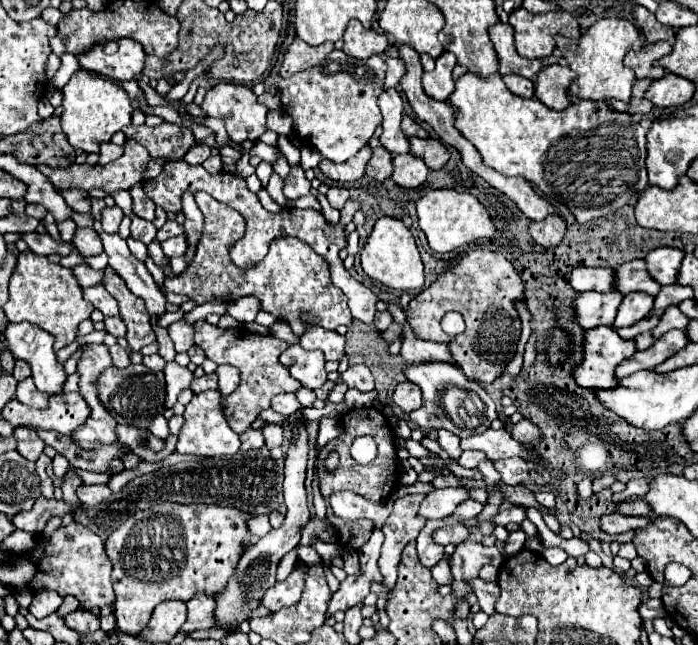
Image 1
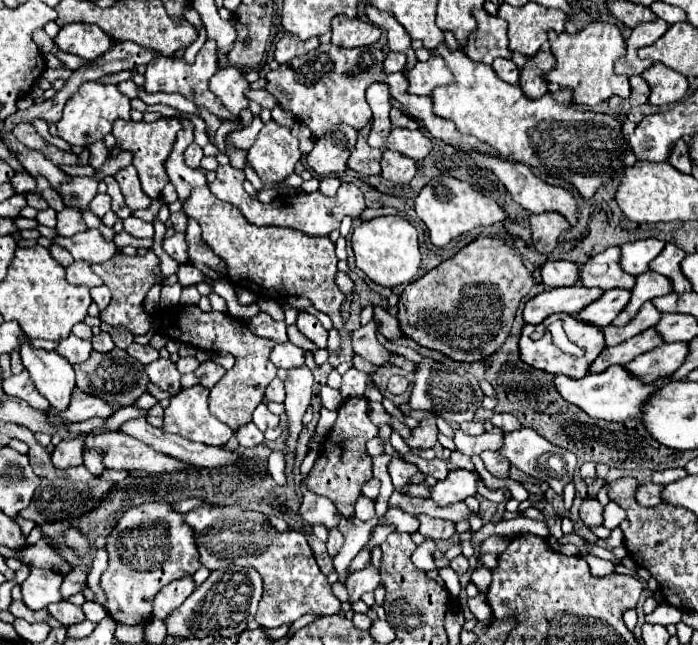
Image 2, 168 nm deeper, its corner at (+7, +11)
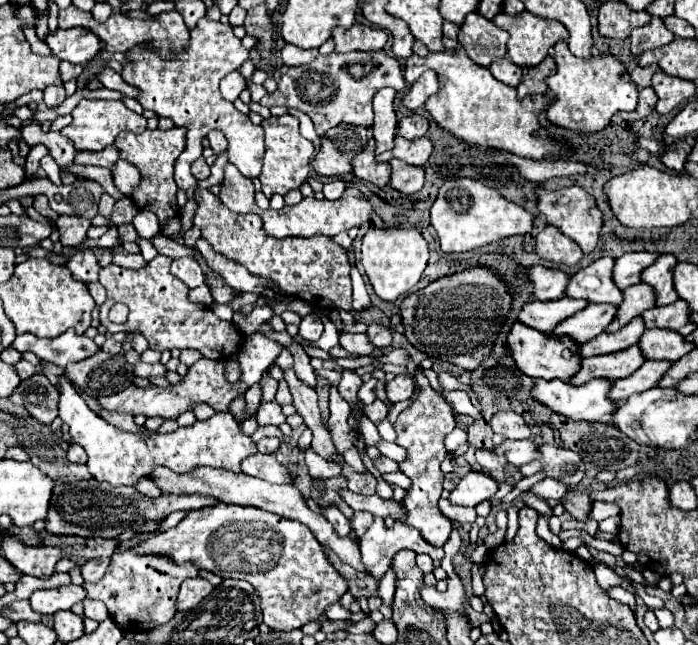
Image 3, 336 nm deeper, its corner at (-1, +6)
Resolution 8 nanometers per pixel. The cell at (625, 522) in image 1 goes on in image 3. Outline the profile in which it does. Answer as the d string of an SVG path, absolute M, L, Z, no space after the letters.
M568 491L566 493L566 511L578 519L578 521L590 521L590 509L592 509L592 499L584 491Z

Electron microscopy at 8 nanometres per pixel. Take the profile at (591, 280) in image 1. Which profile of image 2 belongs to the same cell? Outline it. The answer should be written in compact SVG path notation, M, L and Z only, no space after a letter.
M568 260L558 262L544 262L540 268L542 284L548 288L560 288L560 286L574 286L578 284L578 266Z

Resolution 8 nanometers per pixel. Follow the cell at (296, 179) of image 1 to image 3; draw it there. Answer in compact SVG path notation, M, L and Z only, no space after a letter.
M292 115L282 117L270 117L262 121L262 127L266 131L266 155L264 155L264 167L260 173L262 193L266 197L272 197L274 193L286 195L290 189L298 189L306 179L310 171L310 157L314 153L314 145L300 135L298 119Z

